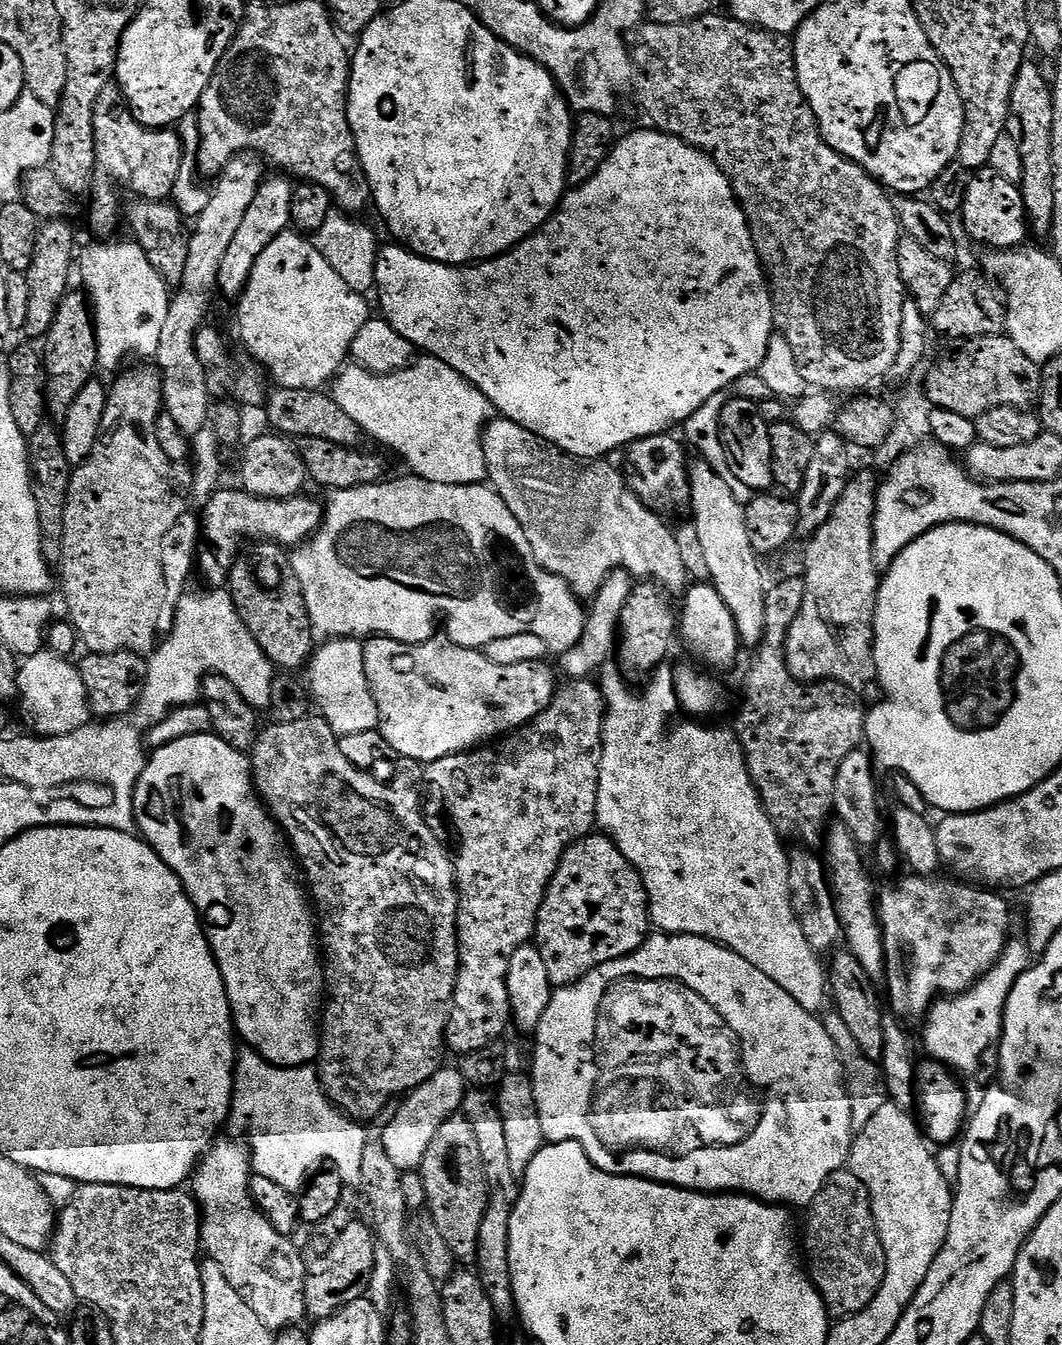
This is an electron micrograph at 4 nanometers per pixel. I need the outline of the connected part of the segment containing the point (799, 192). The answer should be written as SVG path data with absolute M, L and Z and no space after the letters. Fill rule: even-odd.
M709 14L685 24L645 23L639 29L640 37L636 40L637 48L634 48L634 68L638 73L634 80L635 91L640 91L640 100L644 103L644 108L656 123L653 125L662 125L663 131L671 132L679 140L685 140L687 144L693 144L700 151L707 152L713 162L728 176L736 201L748 219L760 263L764 265L772 293L775 327L779 335L784 336L793 348L794 364L798 373L813 389L823 390L825 393L867 393L883 376L887 377L891 373L902 342L906 287L899 268L902 225L900 215L896 212L896 204L891 200L893 197L889 189L879 180L871 176L860 164L848 160L841 152L835 152L825 142L824 137L818 134L816 116L812 113L808 99L802 94L799 78L796 77L796 50L793 41L779 32L767 32L765 28L754 28L751 24L744 24L731 15L716 15ZM747 132L780 132L780 137L769 142L767 152L764 149L763 138L756 136L753 140L748 140Z

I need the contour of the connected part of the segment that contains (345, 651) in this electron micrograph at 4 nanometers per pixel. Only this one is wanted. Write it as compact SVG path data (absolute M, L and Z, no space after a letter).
M344 637L325 641L322 646L313 653L308 679L311 695L315 698L321 717L336 735L344 738L346 735L359 736L377 729L380 711L365 672L364 644L355 637Z

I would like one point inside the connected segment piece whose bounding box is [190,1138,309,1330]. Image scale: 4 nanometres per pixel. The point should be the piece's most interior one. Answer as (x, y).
(263, 1264)

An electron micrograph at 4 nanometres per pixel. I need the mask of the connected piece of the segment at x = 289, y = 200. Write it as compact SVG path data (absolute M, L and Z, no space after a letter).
M276 174L276 177L265 179L257 190L254 202L250 204L246 212L242 226L230 243L226 256L222 259L221 270L217 276L218 288L228 296L239 298L244 295L244 289L248 287L248 279L266 246L274 242L283 232L289 231L292 224L292 204L294 201L294 184L287 175Z

